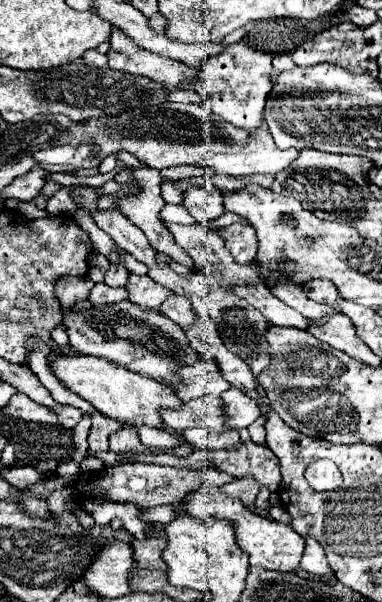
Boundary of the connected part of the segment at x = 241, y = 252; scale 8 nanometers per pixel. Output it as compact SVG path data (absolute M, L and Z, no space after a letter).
M241 220L237 224L219 228L219 234L225 240L227 250L235 256L239 264L251 264L251 260L257 254L257 236L251 224Z

